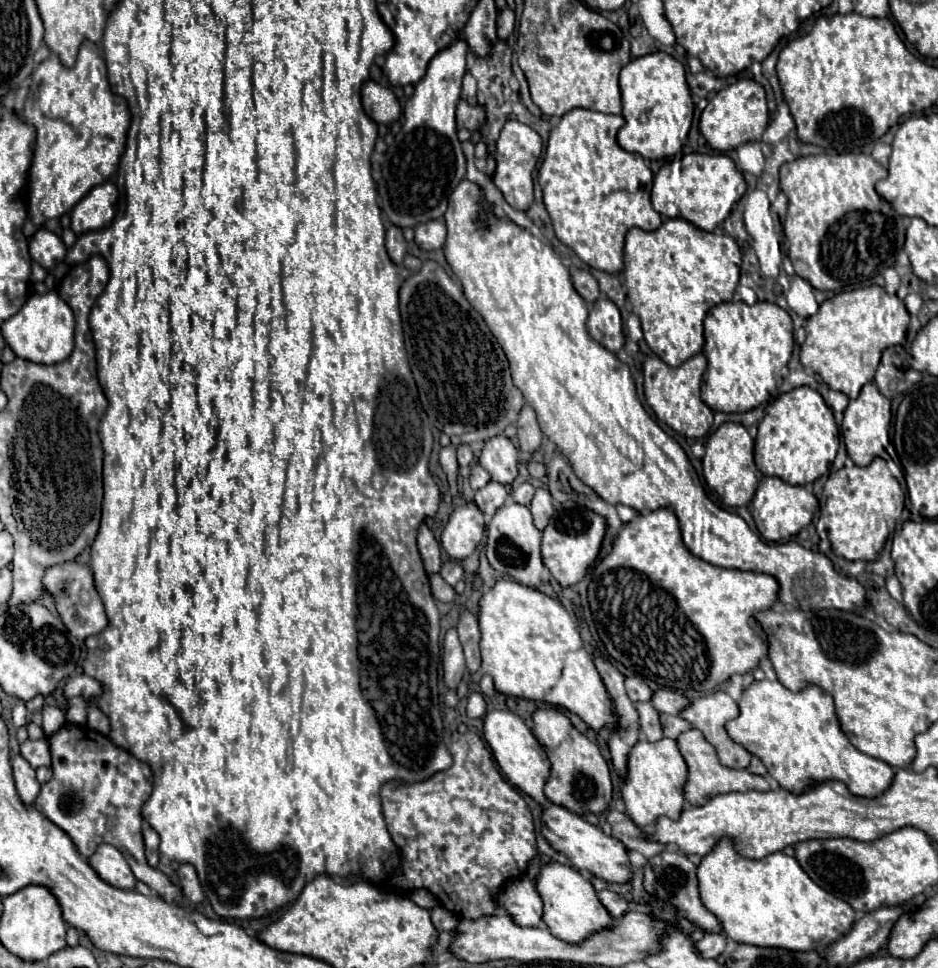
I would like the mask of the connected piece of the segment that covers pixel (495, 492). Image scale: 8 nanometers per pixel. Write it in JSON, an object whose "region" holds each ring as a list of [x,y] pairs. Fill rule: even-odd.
{"region":[[[489,481],[489,485],[485,485],[483,489],[479,489],[479,491],[475,493],[475,505],[477,505],[487,517],[493,517],[493,513],[495,513],[501,505],[505,505],[507,497],[509,497],[509,493],[507,493],[507,489],[505,489],[501,483]]]}

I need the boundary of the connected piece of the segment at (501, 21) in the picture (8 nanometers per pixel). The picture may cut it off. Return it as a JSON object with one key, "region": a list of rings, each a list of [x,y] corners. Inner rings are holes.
{"region":[[[503,9],[497,17],[497,37],[499,41],[507,41],[515,29],[515,13],[509,9]]]}

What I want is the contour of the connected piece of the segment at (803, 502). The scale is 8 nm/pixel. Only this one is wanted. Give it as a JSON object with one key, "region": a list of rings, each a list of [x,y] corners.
{"region":[[[763,477],[750,503],[751,515],[757,530],[768,542],[788,542],[813,519],[815,509],[819,507],[817,497],[801,485],[789,485],[779,477]]]}

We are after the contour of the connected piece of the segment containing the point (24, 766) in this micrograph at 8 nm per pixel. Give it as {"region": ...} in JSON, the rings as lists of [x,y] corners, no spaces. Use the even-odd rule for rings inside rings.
{"region":[[[15,755],[11,759],[13,763],[13,777],[15,777],[15,785],[17,785],[17,793],[23,799],[23,803],[33,803],[35,797],[39,795],[39,781],[35,777],[35,769],[23,759],[23,755]]]}

